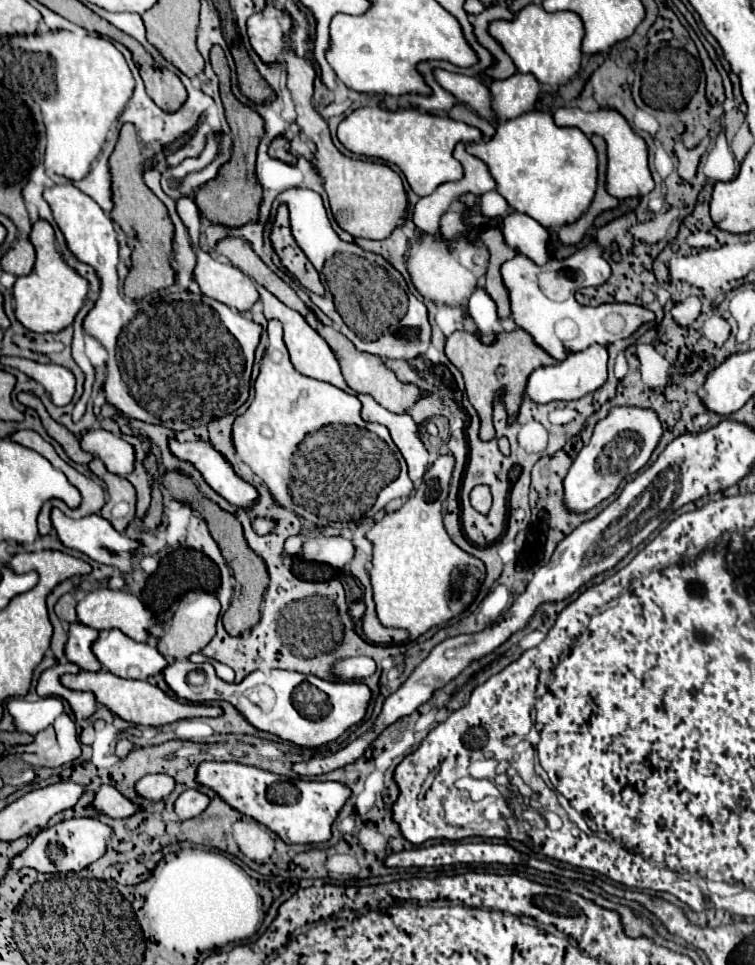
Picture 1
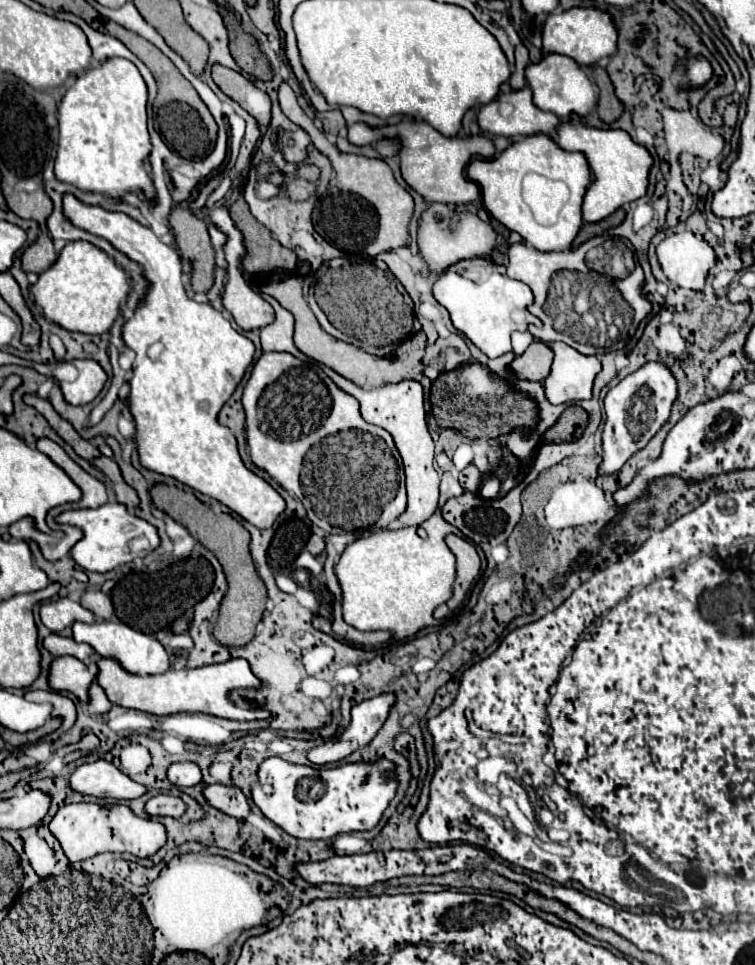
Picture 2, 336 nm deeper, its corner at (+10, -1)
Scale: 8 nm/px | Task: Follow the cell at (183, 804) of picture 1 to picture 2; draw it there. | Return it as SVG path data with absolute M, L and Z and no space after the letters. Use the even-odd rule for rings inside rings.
M209 785L205 787L205 797L209 801L209 805L213 805L215 809L231 815L231 817L239 817L245 819L251 809L249 809L249 801L245 797L245 793L239 787L233 785Z

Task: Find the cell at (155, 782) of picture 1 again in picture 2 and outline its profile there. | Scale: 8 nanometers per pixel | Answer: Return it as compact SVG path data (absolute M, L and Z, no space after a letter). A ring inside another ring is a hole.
M183 761L183 763L173 763L169 767L169 771L167 771L167 777L177 787L191 787L191 785L199 785L201 783L203 773L197 767L197 763Z

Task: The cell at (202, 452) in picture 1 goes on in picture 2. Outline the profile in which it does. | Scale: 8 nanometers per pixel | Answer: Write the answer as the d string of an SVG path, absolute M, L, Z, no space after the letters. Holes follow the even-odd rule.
M71 193L63 195L63 211L73 225L107 239L113 247L141 263L151 285L145 301L123 327L125 345L137 353L129 381L129 409L137 423L135 441L141 465L175 477L191 489L221 501L255 527L269 529L283 513L285 501L263 477L243 465L233 431L217 421L221 407L251 365L255 345L237 333L209 303L197 303L187 295L181 281L183 261L179 251L161 243L151 229L125 213L83 205ZM157 341L165 345L165 351L159 361L153 361L147 357L147 349Z

